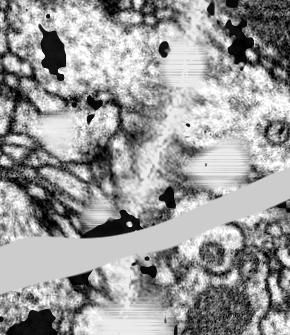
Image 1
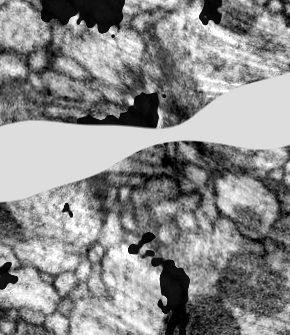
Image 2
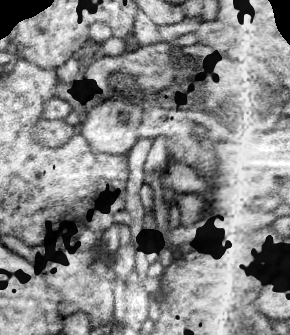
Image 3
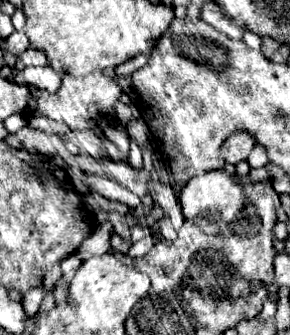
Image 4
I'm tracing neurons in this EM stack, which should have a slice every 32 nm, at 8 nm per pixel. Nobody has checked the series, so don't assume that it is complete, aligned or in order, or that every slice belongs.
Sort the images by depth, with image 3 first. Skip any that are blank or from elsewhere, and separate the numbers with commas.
3, 4, 2, 1

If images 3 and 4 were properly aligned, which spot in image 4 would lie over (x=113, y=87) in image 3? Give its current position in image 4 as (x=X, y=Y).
(x=247, y=216)

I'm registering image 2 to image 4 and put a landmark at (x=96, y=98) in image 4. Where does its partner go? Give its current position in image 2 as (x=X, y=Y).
(x=120, y=52)

